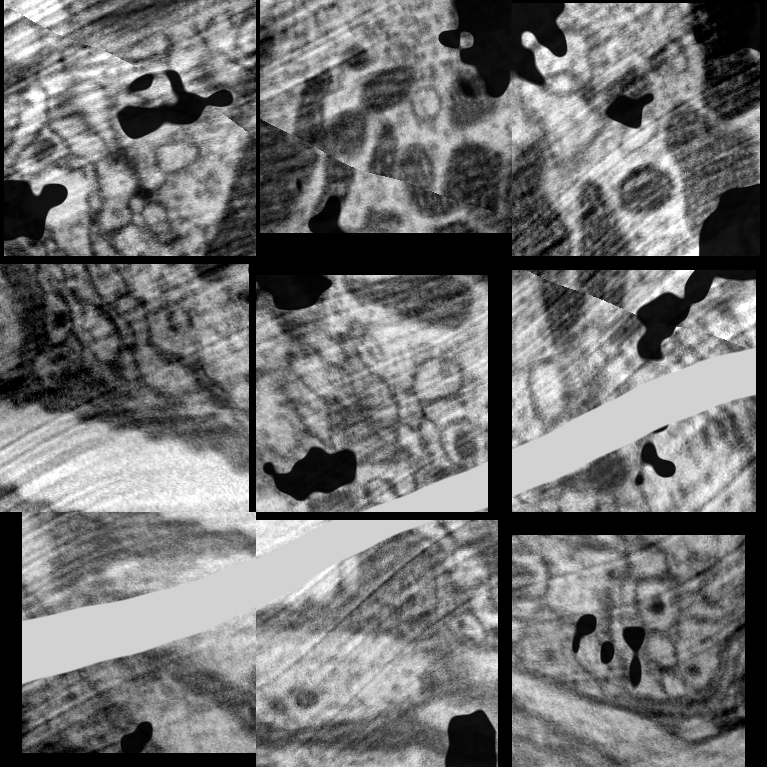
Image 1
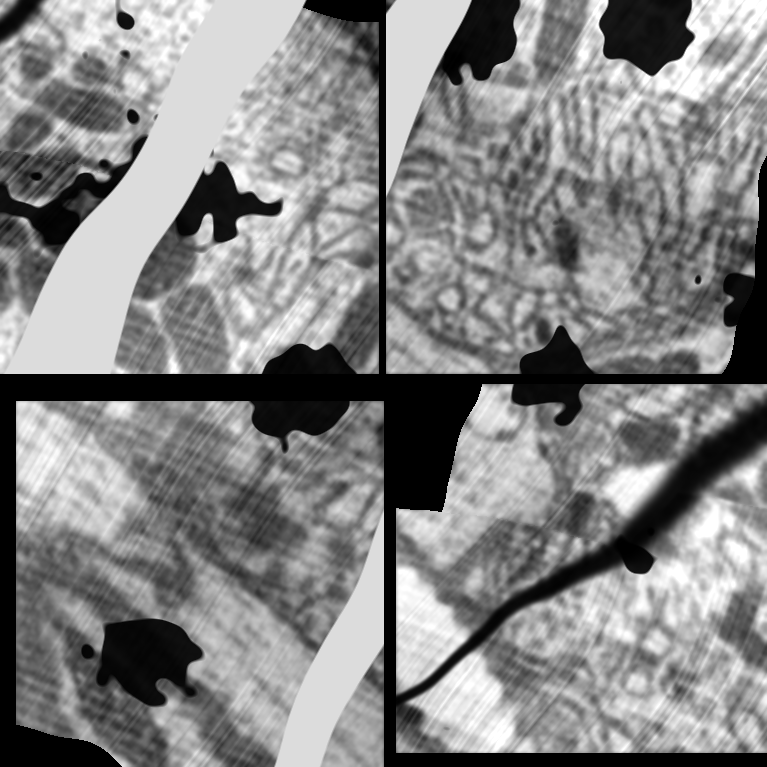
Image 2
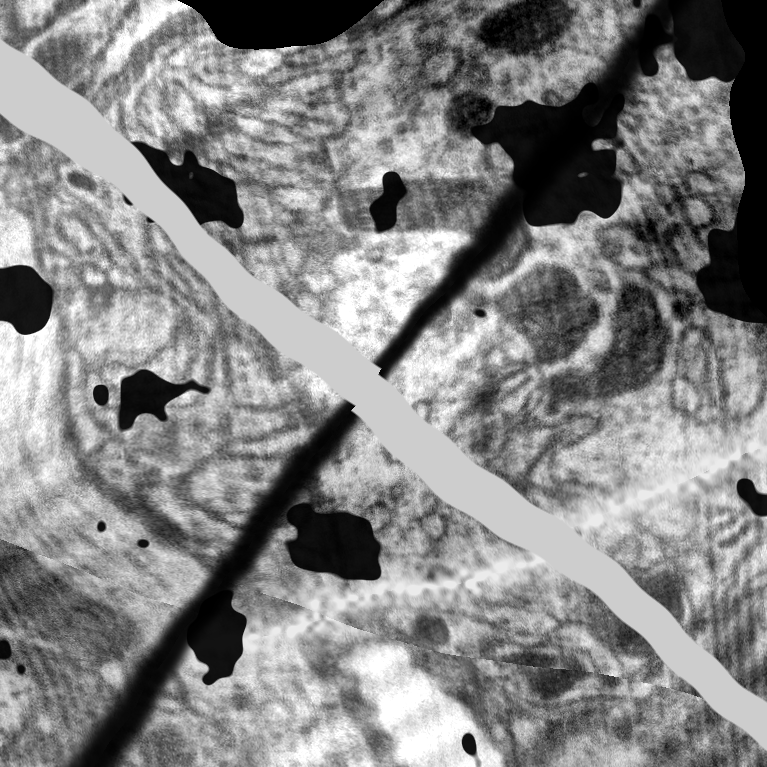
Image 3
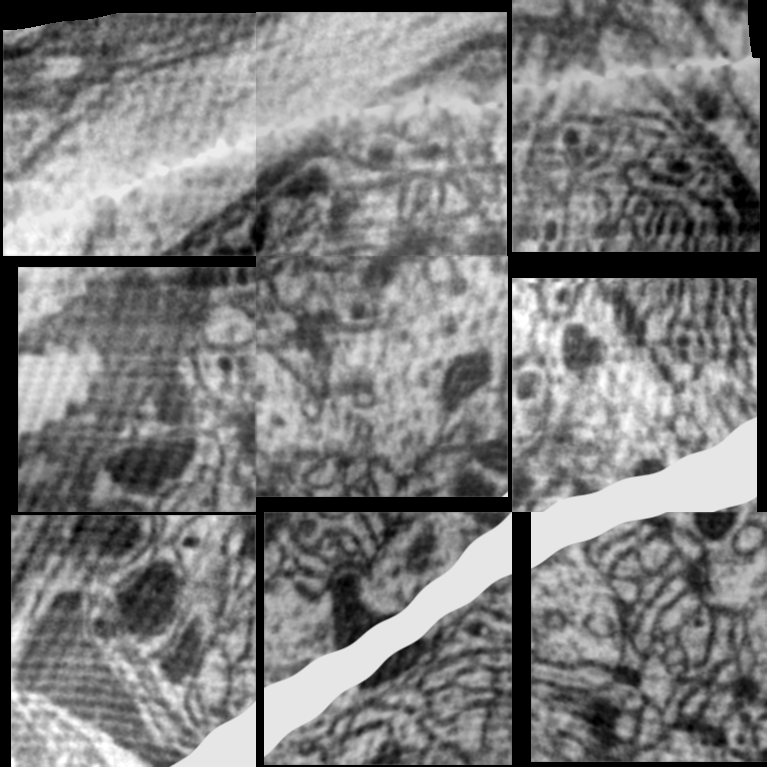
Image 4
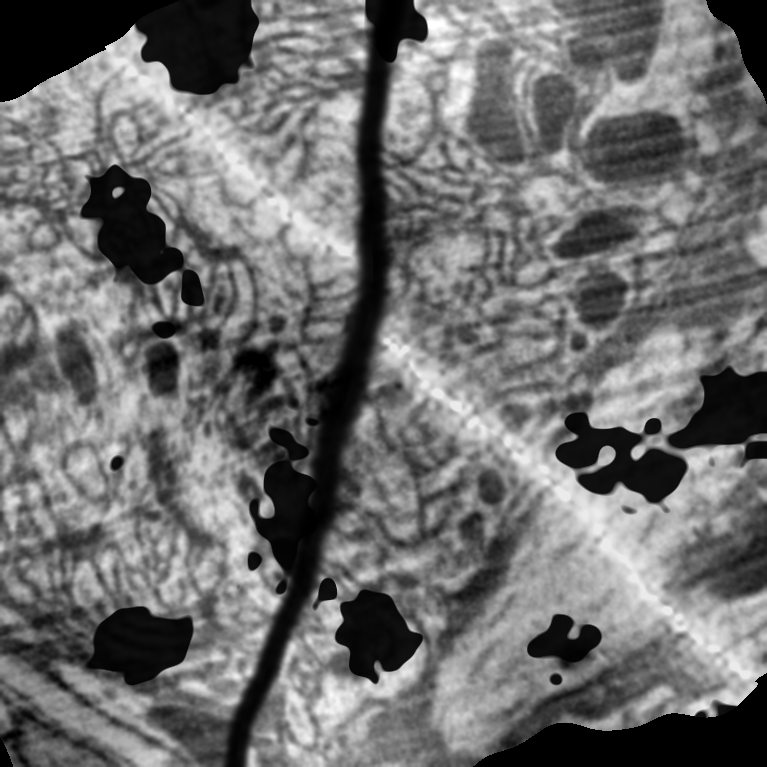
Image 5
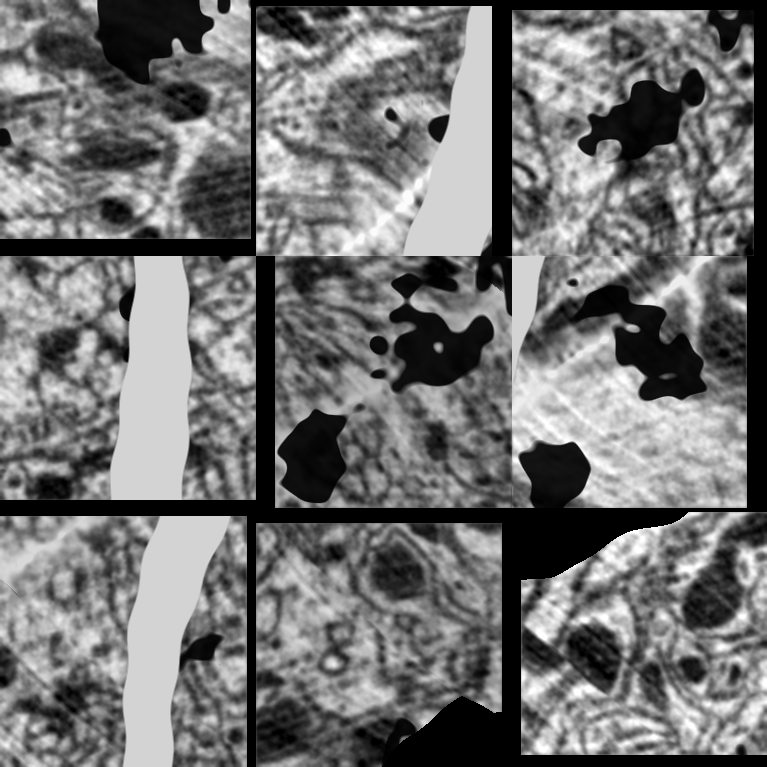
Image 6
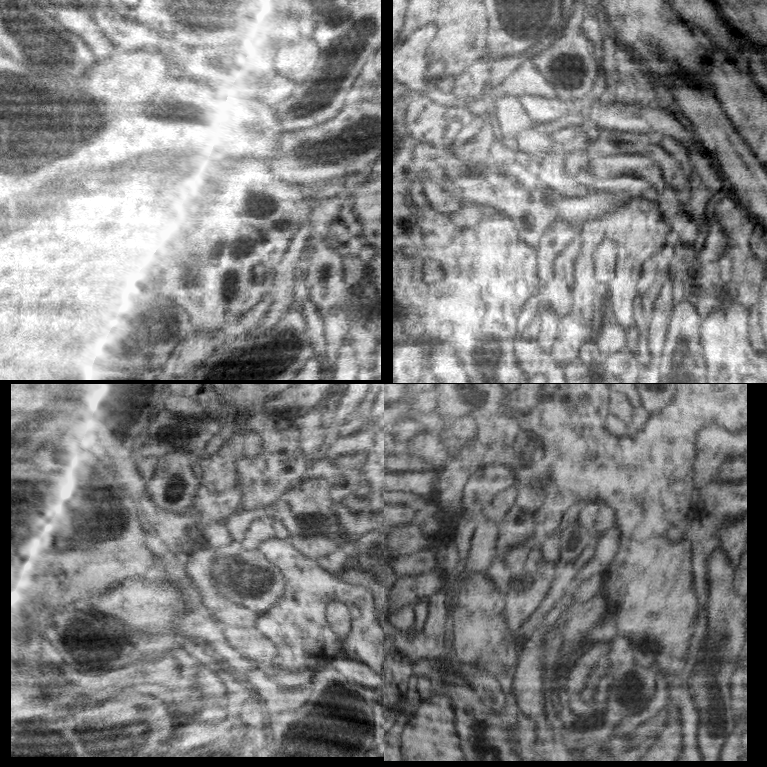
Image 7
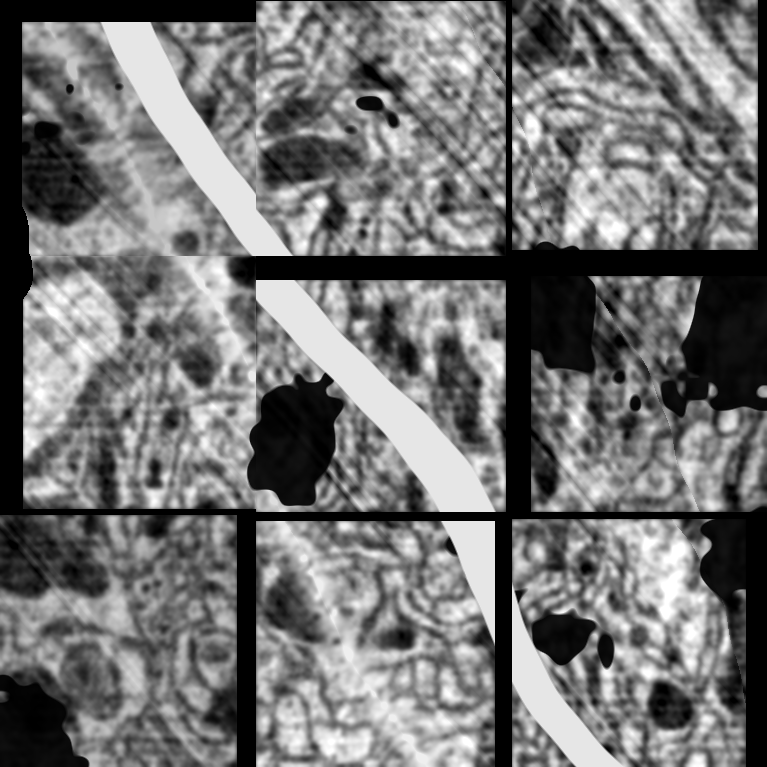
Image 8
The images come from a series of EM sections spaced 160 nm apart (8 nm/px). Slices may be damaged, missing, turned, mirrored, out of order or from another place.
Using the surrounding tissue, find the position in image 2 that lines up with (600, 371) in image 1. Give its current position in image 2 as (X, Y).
(580, 137)

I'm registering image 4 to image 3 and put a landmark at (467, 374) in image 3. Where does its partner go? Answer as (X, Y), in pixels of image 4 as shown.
(377, 462)

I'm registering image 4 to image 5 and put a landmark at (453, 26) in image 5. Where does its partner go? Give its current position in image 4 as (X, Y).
(198, 698)

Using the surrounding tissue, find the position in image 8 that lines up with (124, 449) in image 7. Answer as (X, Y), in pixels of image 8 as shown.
(144, 495)

